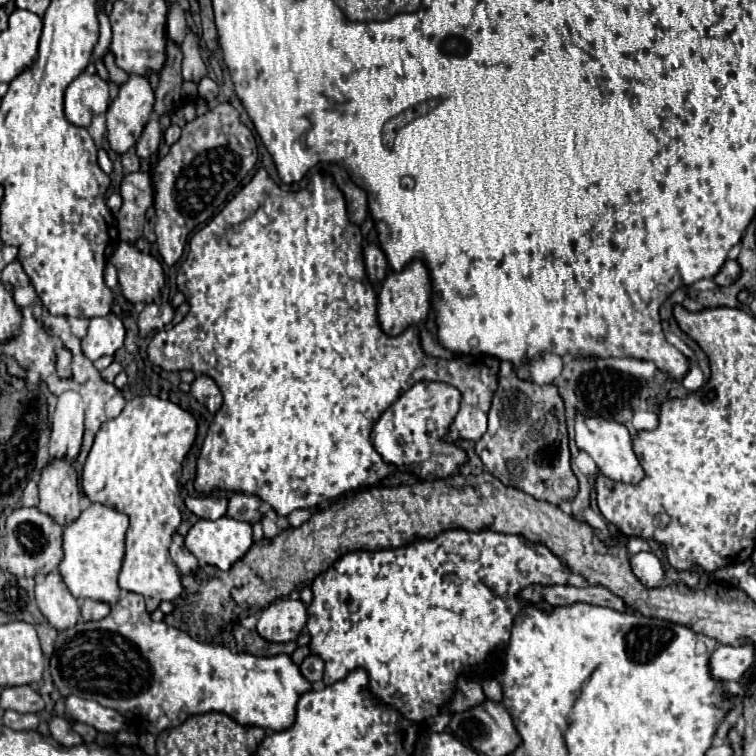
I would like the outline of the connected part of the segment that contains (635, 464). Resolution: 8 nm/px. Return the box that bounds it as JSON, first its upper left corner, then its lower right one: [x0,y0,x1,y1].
[574,412,644,484]

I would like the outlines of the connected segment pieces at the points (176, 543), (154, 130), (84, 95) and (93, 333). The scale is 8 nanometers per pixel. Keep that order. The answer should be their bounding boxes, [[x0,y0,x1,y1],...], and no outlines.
[[170,534,198,574],[136,118,162,158],[64,74,110,126],[82,312,126,360]]

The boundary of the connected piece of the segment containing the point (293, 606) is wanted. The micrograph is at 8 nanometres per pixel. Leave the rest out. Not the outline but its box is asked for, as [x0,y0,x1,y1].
[258,600,308,642]

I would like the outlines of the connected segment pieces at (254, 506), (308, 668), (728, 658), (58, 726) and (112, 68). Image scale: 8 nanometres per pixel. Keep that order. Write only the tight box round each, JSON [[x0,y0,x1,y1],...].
[[226,494,262,524],[300,656,324,682],[710,646,754,680],[48,714,82,746],[104,54,128,86]]

